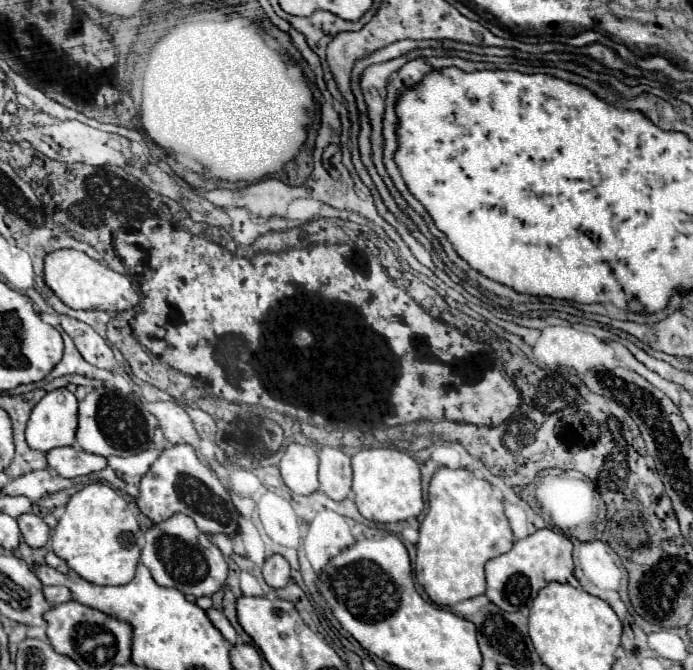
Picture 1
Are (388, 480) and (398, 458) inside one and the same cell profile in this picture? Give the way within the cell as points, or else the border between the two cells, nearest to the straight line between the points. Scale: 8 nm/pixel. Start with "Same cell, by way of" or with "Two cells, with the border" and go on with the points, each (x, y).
Same cell, by way of (398, 471)

